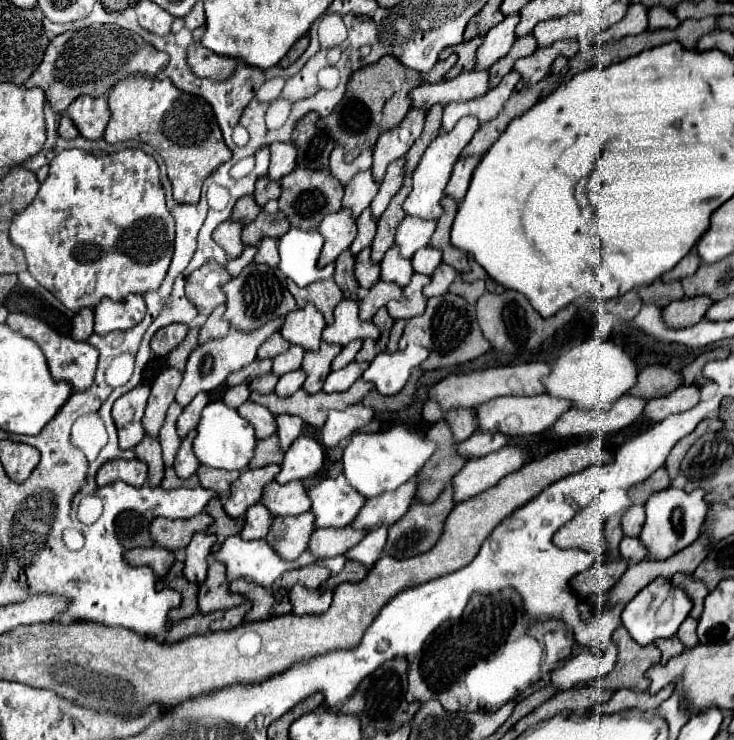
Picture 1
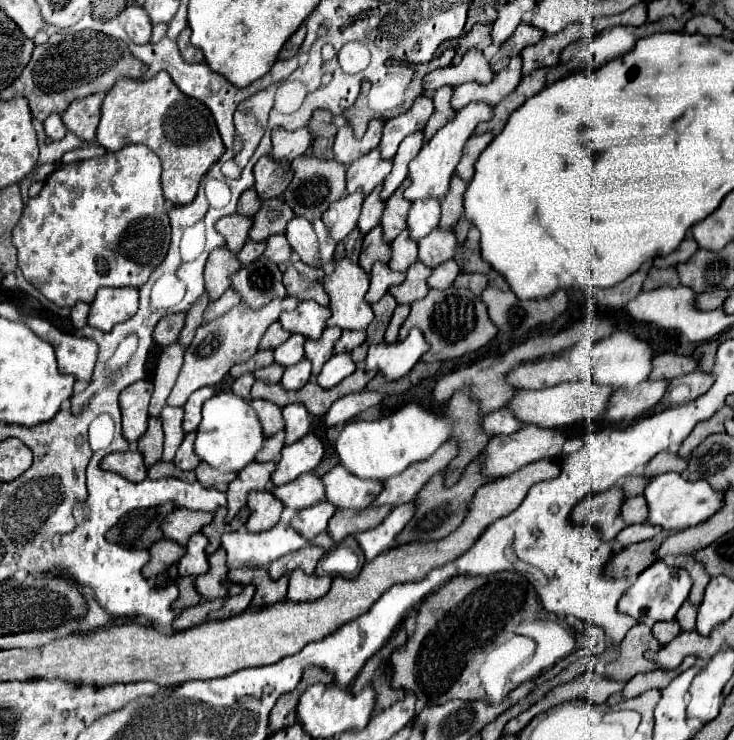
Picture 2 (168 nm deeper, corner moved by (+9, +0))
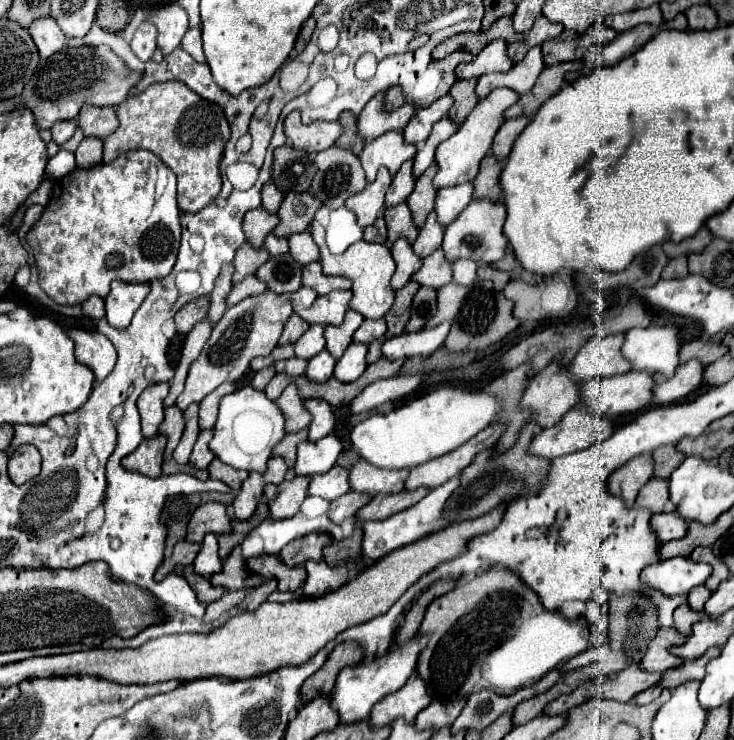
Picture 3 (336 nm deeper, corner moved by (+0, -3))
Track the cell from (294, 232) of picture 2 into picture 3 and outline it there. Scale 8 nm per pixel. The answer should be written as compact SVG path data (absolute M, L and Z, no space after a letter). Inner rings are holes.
M312 221L310 225L312 231L312 239L318 243L320 247L320 263L324 273L328 275L344 275L348 279L352 279L352 301L350 307L358 313L362 313L366 319L382 319L386 315L386 311L390 309L390 305L394 303L394 289L390 287L390 279L396 271L396 263L392 259L392 253L386 245L382 243L370 243L370 241L358 241L354 245L348 247L346 253L342 255L332 255L326 247L326 235L324 235L324 225L318 221Z

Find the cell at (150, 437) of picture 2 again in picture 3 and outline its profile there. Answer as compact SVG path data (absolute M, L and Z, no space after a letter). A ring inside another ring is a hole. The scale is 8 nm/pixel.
M176 405L168 407L166 417L160 423L160 433L164 433L168 437L168 445L166 445L166 453L164 453L166 459L172 459L172 451L180 443L182 431L184 431L184 413Z

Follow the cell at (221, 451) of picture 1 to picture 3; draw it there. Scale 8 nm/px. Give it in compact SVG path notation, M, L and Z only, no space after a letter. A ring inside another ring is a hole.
M246 385L220 401L220 415L214 425L214 439L210 441L210 449L226 465L244 471L264 473L268 459L272 457L274 445L282 441L282 437L286 435L284 421L286 419L280 407L274 401L270 401L264 395L264 391Z

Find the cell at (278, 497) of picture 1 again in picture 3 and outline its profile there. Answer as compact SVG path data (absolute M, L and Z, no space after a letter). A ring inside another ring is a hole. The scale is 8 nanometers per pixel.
M336 465L328 473L314 475L310 481L310 491L308 495L318 495L326 501L334 501L340 495L350 491L350 481L348 481L348 469Z

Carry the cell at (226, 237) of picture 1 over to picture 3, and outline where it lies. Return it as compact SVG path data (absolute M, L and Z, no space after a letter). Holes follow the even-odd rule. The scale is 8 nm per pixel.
M258 207L258 209L250 209L246 215L244 215L244 233L248 237L248 241L260 249L266 235L278 225L278 215L276 213L268 213L266 209Z

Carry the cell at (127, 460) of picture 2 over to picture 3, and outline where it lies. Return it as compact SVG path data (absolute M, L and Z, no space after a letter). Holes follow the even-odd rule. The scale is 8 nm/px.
M156 435L150 439L142 439L138 449L122 459L122 467L128 471L138 471L148 477L162 475L162 461L166 449L166 435Z

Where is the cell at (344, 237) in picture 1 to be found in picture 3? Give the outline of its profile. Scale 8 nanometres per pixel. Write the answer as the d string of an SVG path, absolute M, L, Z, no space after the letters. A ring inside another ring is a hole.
M384 167L378 171L374 183L370 183L368 187L364 187L364 191L346 199L346 207L356 213L360 227L372 225L378 219L378 215L384 211L384 195L390 183L392 183L392 173L386 171Z

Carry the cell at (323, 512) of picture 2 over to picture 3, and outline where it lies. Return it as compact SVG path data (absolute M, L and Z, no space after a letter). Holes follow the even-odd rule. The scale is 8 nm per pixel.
M350 491L338 499L334 499L330 503L330 509L328 509L328 515L334 523L342 523L346 521L348 517L354 517L358 513L358 509L362 509L368 501L372 499L372 495L362 495L362 493L356 493L356 491Z

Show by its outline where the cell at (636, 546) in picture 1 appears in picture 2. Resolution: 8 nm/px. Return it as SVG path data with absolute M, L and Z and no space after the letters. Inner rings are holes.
M633 524L633 526L625 526L617 538L615 538L615 544L617 548L627 548L631 544L639 544L639 542L645 542L645 540L651 540L661 528L657 526L649 526L649 524Z

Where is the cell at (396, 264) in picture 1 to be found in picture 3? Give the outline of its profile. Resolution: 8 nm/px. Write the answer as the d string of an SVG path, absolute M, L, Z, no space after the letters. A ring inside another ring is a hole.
M432 211L424 223L424 227L420 229L418 239L414 241L414 251L418 257L428 257L434 249L438 249L442 245L442 235L444 235L444 227L438 223L436 213Z

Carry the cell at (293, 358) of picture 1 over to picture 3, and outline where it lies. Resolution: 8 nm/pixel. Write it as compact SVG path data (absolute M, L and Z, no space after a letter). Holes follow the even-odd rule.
M310 325L310 329L294 343L296 347L296 357L302 359L312 359L326 347L324 339L324 327L322 325Z

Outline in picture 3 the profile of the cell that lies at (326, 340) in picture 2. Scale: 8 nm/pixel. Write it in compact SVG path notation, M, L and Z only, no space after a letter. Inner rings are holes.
M348 309L346 317L344 317L344 321L340 325L326 327L326 349L334 355L334 359L342 357L346 347L352 343L354 331L360 327L362 321L364 321L362 315L358 315L356 311Z

